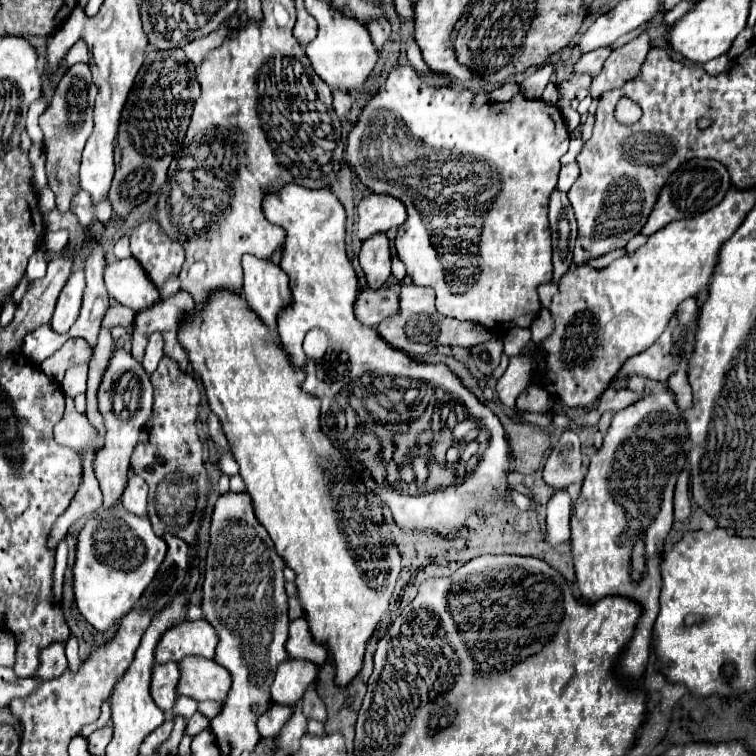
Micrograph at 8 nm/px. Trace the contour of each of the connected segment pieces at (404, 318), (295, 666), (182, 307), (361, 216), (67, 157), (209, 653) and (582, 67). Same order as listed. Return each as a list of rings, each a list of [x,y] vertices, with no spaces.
[[[404,285],[400,291],[400,313],[396,317],[390,317],[388,321],[384,321],[384,325],[376,327],[376,331],[380,333],[380,337],[384,337],[392,347],[412,355],[412,357],[420,357],[426,355],[428,351],[432,351],[438,345],[446,345],[446,347],[476,347],[480,343],[486,343],[492,339],[490,329],[476,325],[476,323],[468,323],[468,321],[458,321],[452,317],[444,317],[436,311],[434,307],[434,293],[428,287],[414,287],[414,285]]]
[[[288,659],[278,665],[272,683],[272,701],[280,705],[296,705],[300,697],[318,679],[318,667],[310,661]]]
[[[178,291],[166,301],[152,305],[146,311],[140,311],[134,321],[132,333],[132,357],[141,362],[145,347],[153,333],[160,333],[164,339],[164,355],[178,361],[182,367],[188,365],[188,353],[178,343],[178,331],[184,317],[192,311],[194,301],[186,291]]]
[[[370,193],[358,205],[358,237],[364,241],[374,233],[386,233],[392,227],[400,227],[406,217],[402,201],[392,195]]]
[[[76,63],[66,69],[62,79],[58,81],[50,107],[40,115],[40,129],[44,133],[44,149],[46,149],[46,175],[48,185],[56,193],[56,209],[60,213],[68,211],[70,199],[78,193],[78,167],[84,145],[92,133],[92,107],[96,97],[96,85],[92,81],[92,73],[88,63]]]
[[[206,619],[184,621],[176,629],[168,629],[156,647],[156,663],[182,661],[188,655],[202,655],[212,659],[218,645],[218,635]]]
[[[602,47],[602,49],[590,51],[590,53],[582,55],[582,59],[574,65],[574,71],[590,71],[592,75],[598,75],[610,53],[612,53],[612,47]]]

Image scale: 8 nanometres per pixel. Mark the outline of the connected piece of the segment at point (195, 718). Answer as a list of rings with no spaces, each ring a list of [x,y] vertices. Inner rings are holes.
[[[194,713],[190,719],[188,719],[188,729],[186,729],[186,733],[188,735],[198,735],[200,731],[204,731],[208,727],[208,717],[204,717],[202,713]]]

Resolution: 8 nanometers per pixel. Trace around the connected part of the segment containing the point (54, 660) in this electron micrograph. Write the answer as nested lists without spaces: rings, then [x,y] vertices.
[[[56,643],[56,645],[50,645],[48,649],[44,649],[44,653],[40,653],[40,669],[38,669],[36,677],[54,679],[54,677],[60,677],[64,673],[64,669],[68,669],[64,643]]]

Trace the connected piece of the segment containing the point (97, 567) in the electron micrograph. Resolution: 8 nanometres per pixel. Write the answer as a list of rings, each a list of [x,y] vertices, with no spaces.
[[[122,505],[90,517],[78,537],[74,563],[74,599],[86,621],[98,631],[118,625],[156,577],[166,551],[168,545],[154,535],[148,517],[136,517]]]

